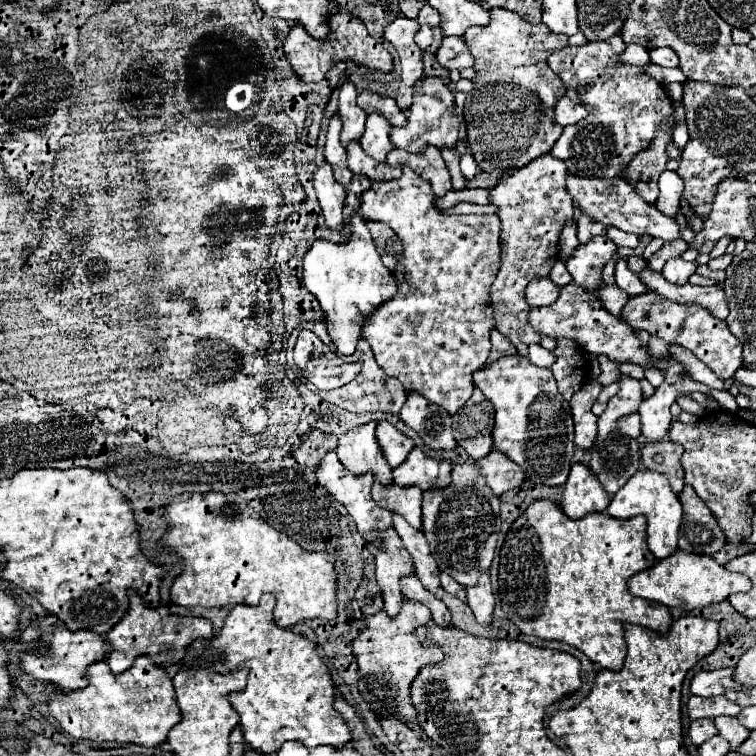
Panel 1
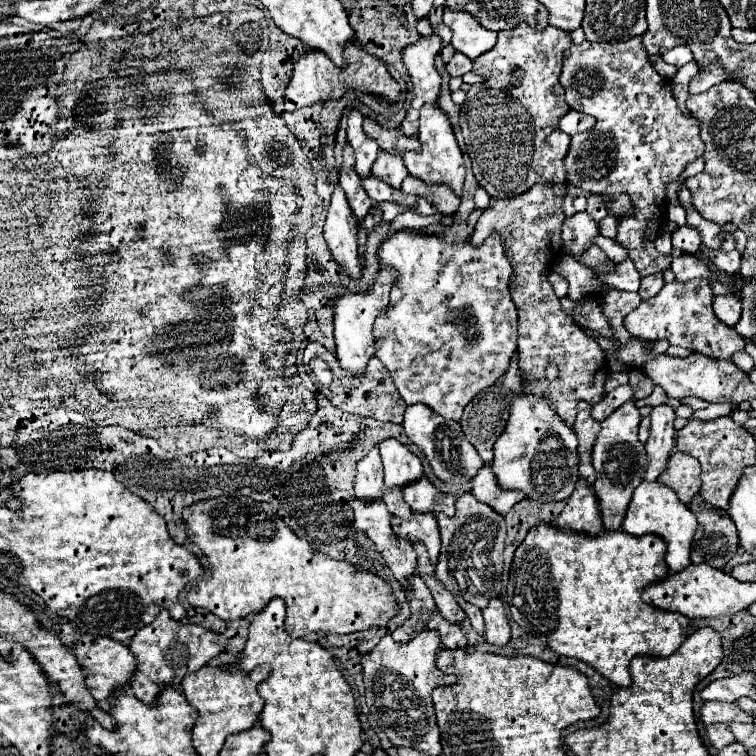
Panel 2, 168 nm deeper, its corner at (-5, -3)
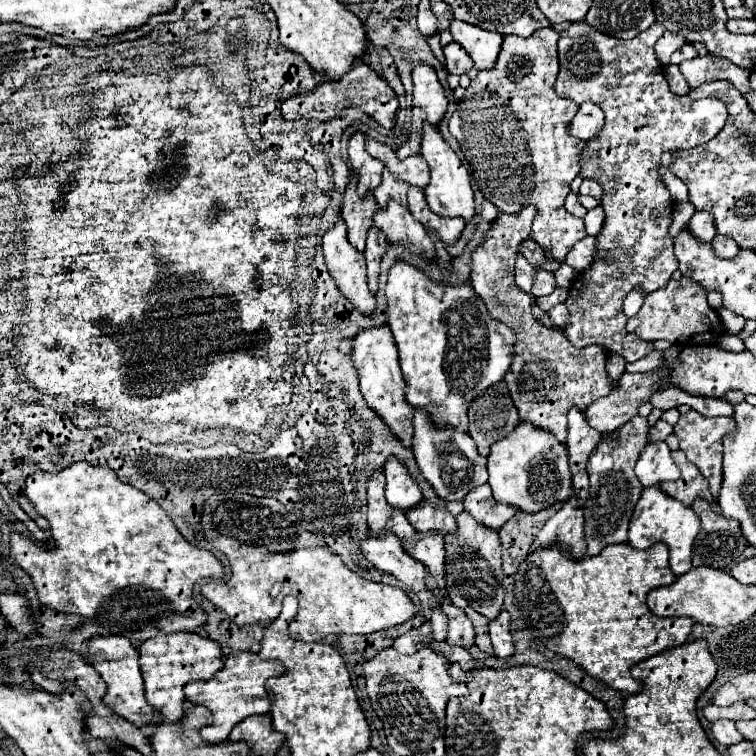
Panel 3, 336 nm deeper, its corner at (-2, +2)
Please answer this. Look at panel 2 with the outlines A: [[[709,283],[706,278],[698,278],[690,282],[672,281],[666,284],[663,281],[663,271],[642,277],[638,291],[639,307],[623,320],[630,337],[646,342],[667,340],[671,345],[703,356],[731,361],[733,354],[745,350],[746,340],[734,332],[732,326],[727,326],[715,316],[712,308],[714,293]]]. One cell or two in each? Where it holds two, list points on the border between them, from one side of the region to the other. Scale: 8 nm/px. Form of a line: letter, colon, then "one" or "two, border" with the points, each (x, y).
A: two, border (665, 284), (652, 297), (640, 301)

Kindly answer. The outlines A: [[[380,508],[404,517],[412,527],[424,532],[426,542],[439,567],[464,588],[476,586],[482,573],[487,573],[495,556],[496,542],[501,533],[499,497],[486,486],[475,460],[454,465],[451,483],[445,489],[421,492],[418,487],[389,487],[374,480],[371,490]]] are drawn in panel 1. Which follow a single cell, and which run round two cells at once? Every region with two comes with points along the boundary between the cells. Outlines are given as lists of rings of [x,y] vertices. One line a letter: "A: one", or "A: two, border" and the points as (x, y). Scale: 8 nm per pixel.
A: two, border (423, 492), (421, 501), (423, 531)

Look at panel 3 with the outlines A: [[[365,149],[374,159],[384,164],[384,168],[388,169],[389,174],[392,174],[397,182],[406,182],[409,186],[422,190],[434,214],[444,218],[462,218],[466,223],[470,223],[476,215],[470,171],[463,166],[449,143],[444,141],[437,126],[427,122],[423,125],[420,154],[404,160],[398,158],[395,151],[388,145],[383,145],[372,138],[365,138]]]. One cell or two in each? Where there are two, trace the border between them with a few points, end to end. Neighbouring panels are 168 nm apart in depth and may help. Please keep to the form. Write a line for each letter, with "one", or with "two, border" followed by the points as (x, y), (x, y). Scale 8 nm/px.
A: two, border (420, 153), (427, 163), (430, 175), (424, 191)

